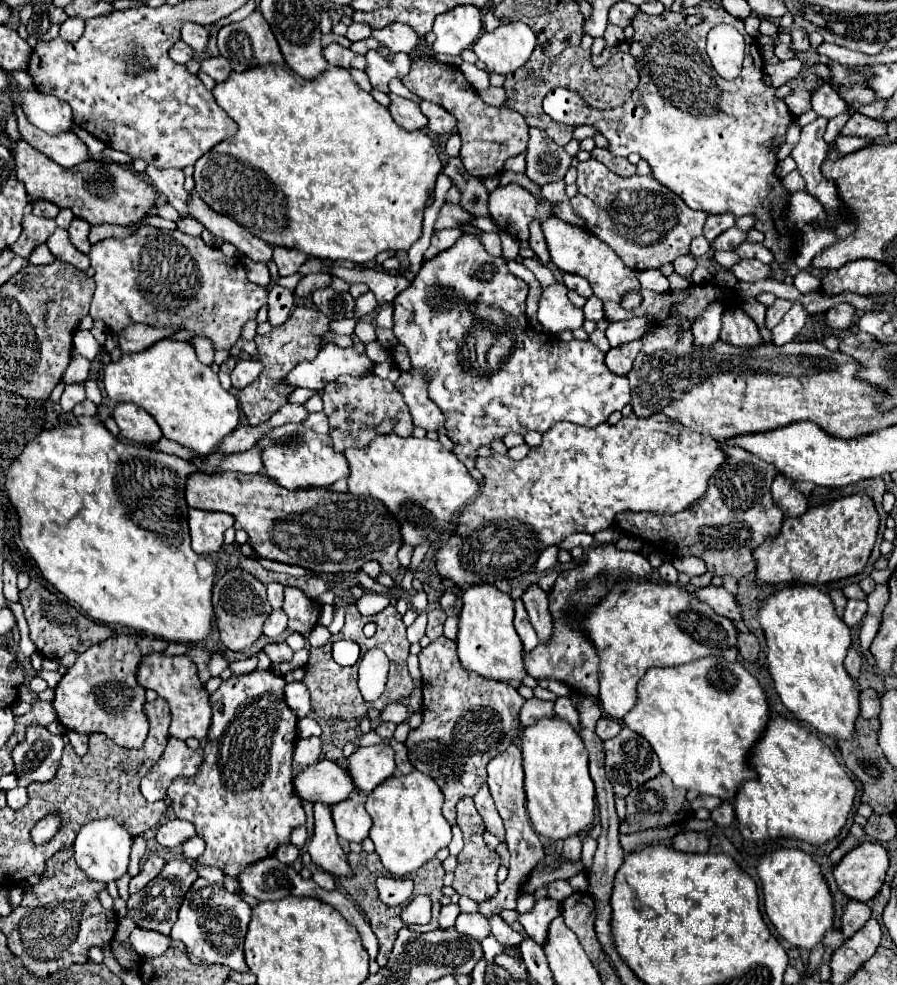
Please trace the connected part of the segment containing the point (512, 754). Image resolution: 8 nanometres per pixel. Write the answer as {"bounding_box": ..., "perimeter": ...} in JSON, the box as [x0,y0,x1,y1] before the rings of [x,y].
{"bounding_box":[479,743,545,919],"perimeter":[[[511,743],[507,751],[499,753],[487,763],[487,785],[491,789],[491,797],[495,801],[495,807],[499,811],[499,817],[503,819],[505,825],[505,843],[511,855],[511,865],[509,865],[509,877],[505,879],[503,885],[499,885],[497,895],[479,904],[479,913],[489,919],[500,914],[503,910],[515,910],[517,900],[521,895],[521,883],[527,879],[531,869],[545,857],[543,845],[539,840],[539,835],[535,834],[529,815],[525,809],[525,789],[523,789],[523,767],[521,767],[521,751],[517,745]]]}

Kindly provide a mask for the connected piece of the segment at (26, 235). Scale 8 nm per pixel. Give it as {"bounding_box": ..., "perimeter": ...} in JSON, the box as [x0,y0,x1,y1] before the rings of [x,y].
{"bounding_box":[11,213,57,259],"perimeter":[[[29,213],[29,215],[23,217],[23,233],[21,233],[19,241],[11,245],[11,249],[13,249],[17,255],[21,255],[23,259],[27,259],[37,245],[45,243],[45,241],[53,235],[55,229],[57,229],[55,219],[51,221],[51,219],[35,217],[35,215]]]}

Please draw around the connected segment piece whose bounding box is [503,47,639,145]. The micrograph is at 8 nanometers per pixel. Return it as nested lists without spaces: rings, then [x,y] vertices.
[[[535,47],[535,51],[531,53],[531,59],[523,67],[519,67],[519,71],[505,75],[505,83],[503,83],[503,89],[507,95],[505,107],[521,113],[529,127],[539,127],[555,143],[565,145],[573,137],[573,127],[553,121],[549,115],[545,115],[545,111],[541,107],[543,97],[551,89],[573,87],[573,91],[577,91],[587,101],[587,105],[591,105],[595,109],[611,109],[611,107],[623,105],[635,91],[637,83],[639,83],[639,75],[635,69],[635,59],[629,53],[617,53],[603,67],[593,67],[591,53],[581,47],[567,47],[555,59],[547,59],[547,55],[543,55],[541,47]]]

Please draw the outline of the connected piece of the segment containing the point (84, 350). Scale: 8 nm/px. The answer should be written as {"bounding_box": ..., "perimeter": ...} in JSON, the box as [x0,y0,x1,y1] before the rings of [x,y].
{"bounding_box":[73,331,99,361],"perimeter":[[[79,331],[75,337],[73,337],[73,345],[75,345],[75,349],[83,355],[83,357],[87,357],[89,361],[93,361],[95,359],[95,355],[99,353],[99,343],[95,341],[95,337],[89,333],[89,331]]]}

